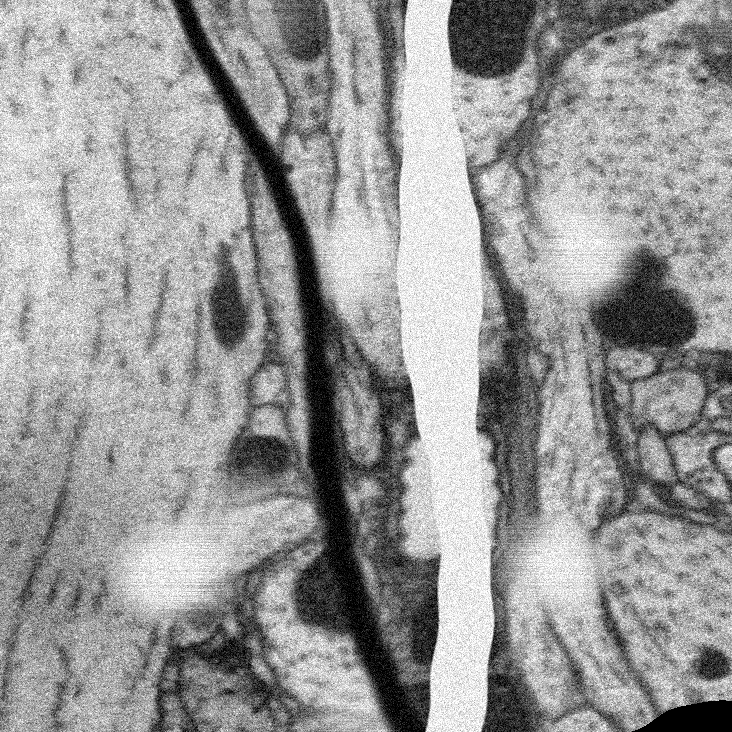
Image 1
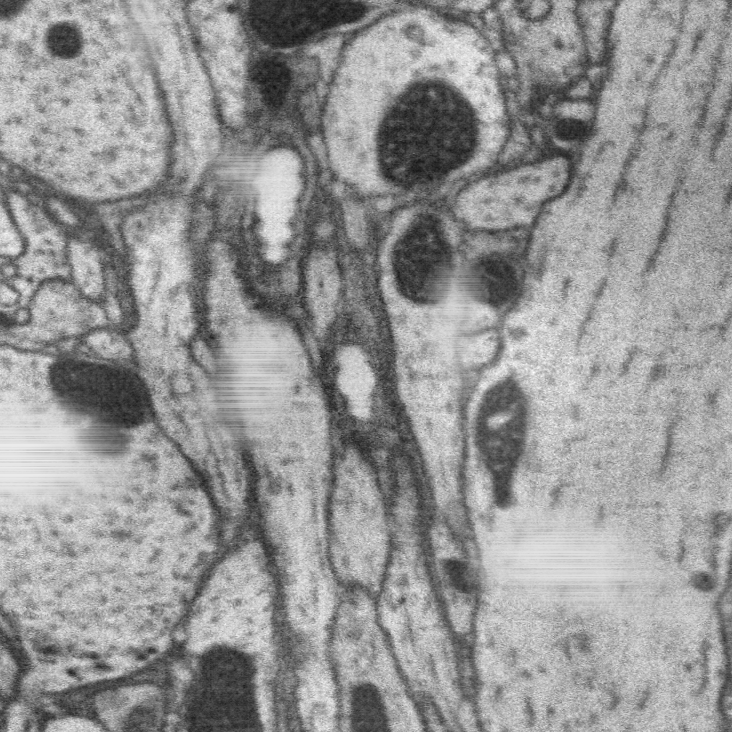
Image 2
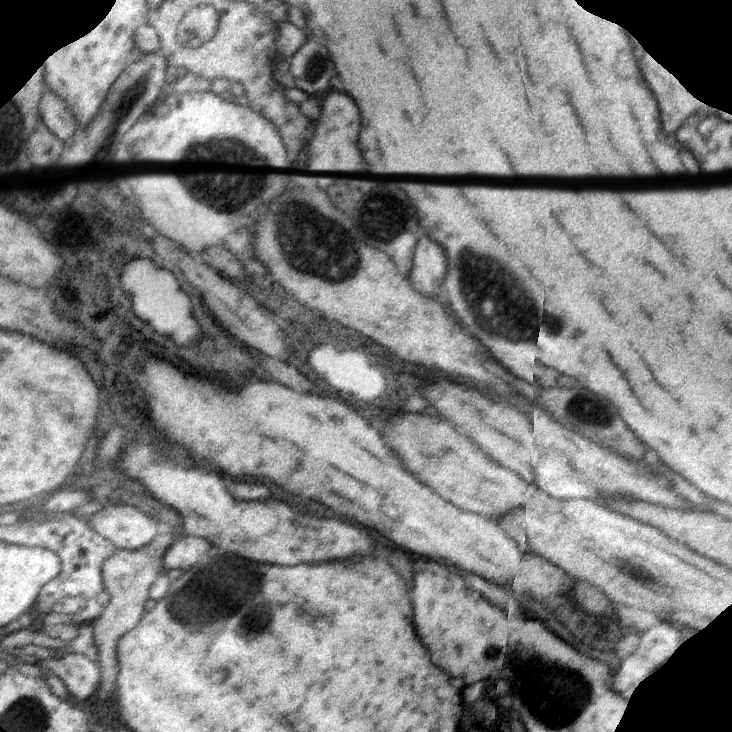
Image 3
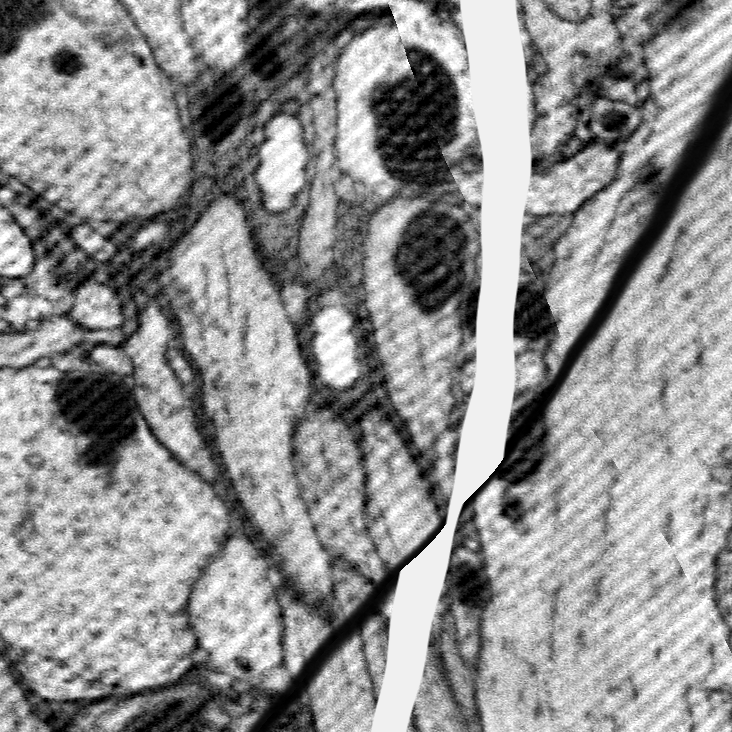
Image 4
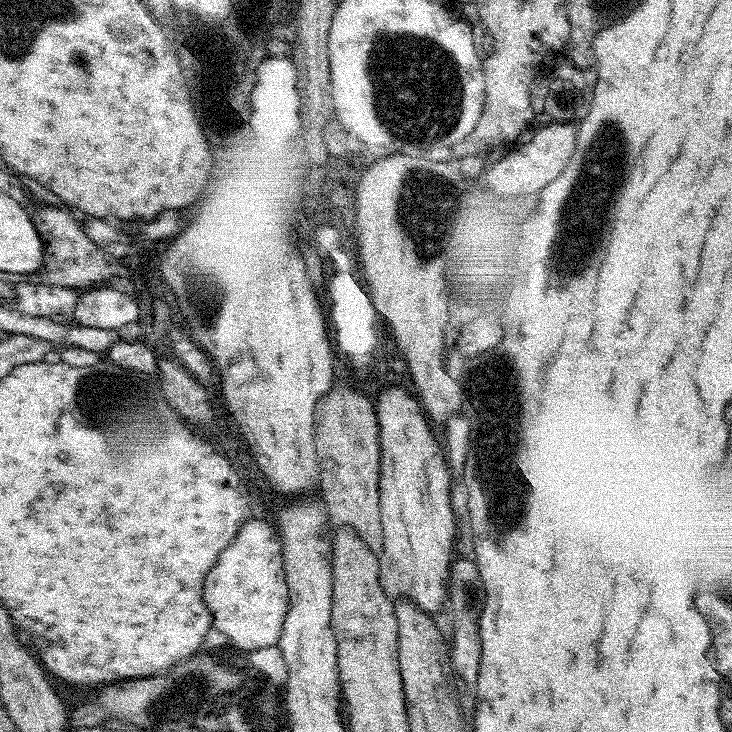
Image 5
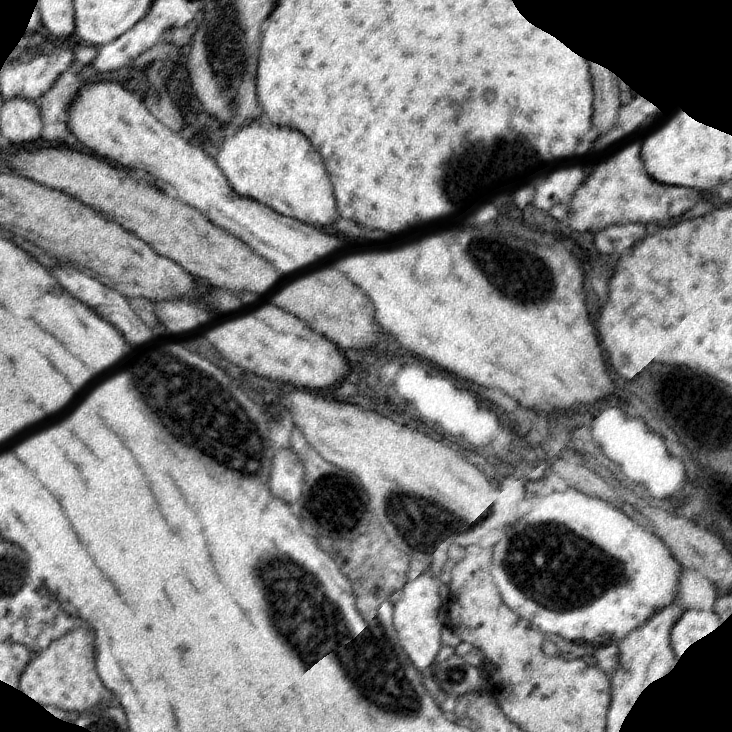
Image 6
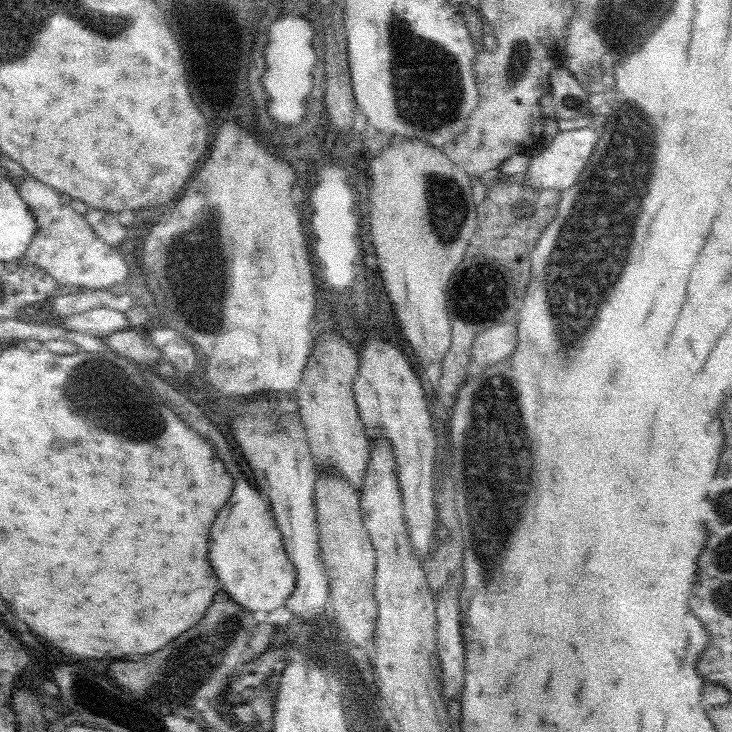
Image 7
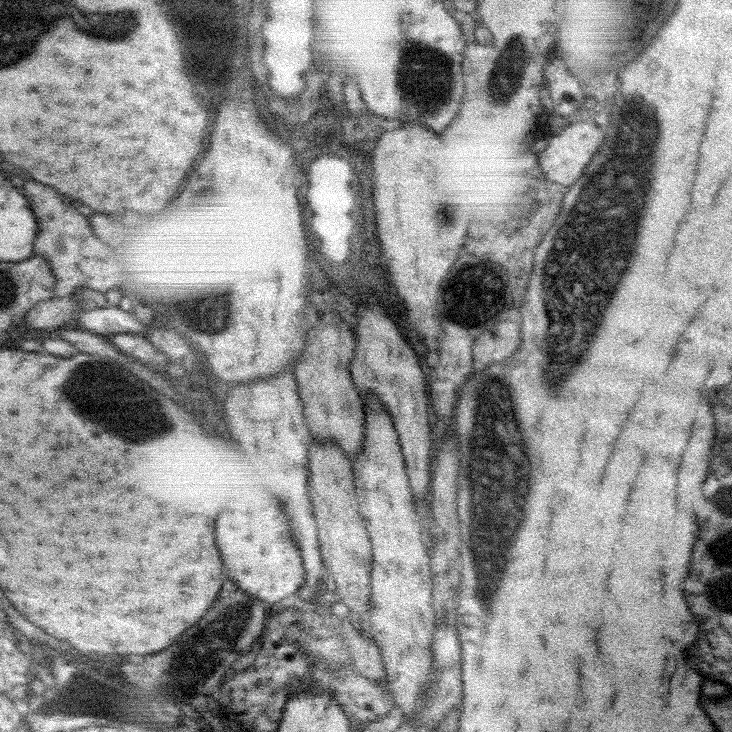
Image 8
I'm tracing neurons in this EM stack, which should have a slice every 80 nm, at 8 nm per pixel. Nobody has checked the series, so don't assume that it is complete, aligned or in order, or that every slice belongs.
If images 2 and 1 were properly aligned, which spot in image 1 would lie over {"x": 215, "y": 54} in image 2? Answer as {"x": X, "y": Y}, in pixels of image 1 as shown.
{"x": 551, "y": 666}

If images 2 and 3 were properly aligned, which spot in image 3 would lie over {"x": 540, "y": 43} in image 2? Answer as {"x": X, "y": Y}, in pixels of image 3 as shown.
{"x": 232, "y": 43}

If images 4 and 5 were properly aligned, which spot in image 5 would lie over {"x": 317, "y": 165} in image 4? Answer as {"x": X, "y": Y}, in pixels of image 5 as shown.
{"x": 309, "y": 134}

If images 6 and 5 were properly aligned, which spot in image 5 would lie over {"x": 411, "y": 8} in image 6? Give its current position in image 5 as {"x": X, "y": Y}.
{"x": 47, "y": 566}

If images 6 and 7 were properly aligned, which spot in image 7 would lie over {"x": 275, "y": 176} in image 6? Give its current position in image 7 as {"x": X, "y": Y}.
{"x": 250, "y": 564}

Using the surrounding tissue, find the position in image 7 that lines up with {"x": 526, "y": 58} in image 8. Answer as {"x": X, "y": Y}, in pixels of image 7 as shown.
{"x": 528, "y": 59}

